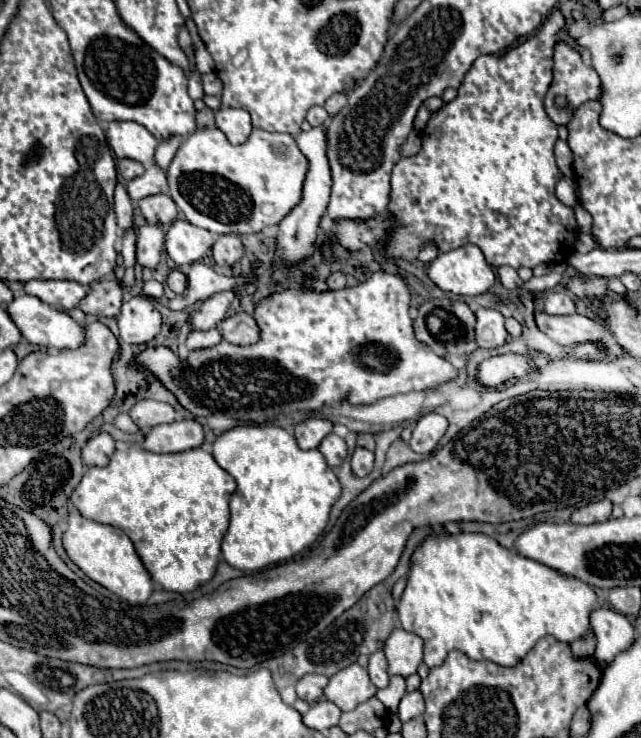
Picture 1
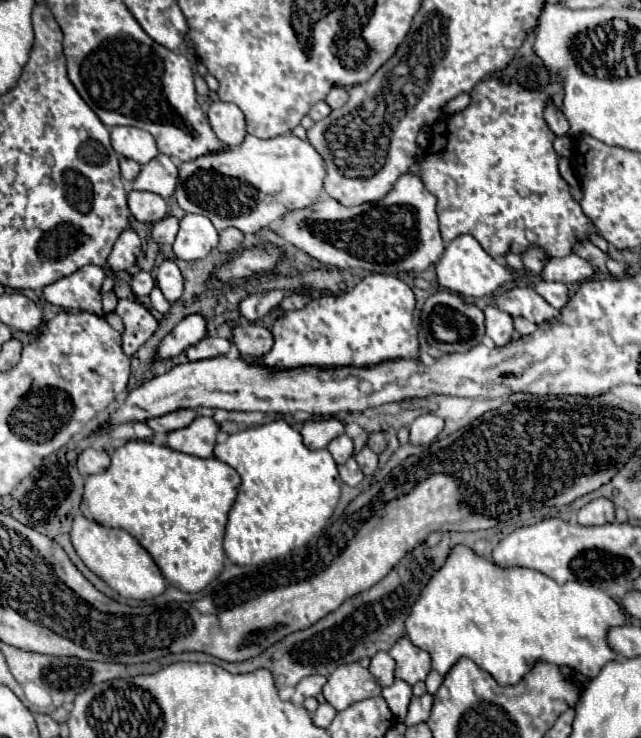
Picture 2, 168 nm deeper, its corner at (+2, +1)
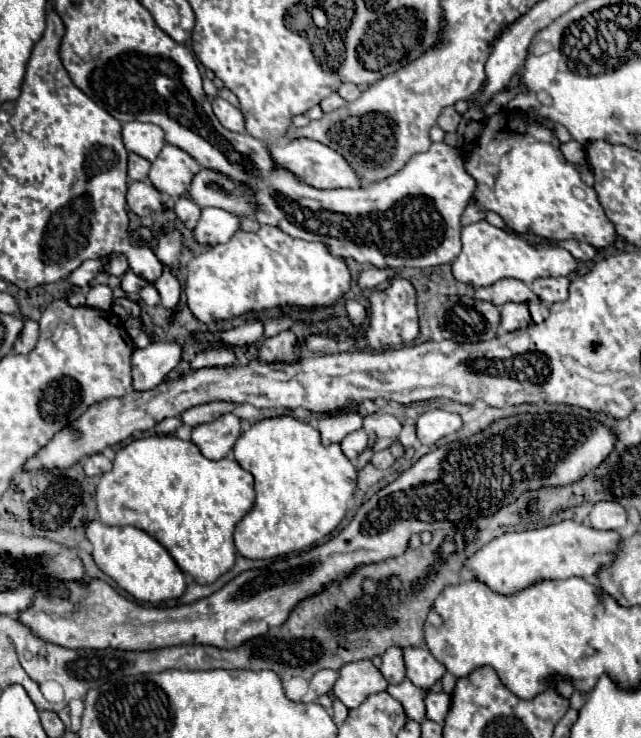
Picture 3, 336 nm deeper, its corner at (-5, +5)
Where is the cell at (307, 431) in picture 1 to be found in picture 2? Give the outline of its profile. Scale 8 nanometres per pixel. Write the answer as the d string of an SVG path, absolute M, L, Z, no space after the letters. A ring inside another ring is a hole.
M337 418L309 420L301 426L301 436L307 448L327 448L327 444L345 432L345 424Z

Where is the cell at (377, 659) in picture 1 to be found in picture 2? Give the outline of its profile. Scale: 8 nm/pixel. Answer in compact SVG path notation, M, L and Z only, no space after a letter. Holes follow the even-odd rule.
M377 652L373 658L371 658L371 666L369 666L369 672L375 676L375 680L381 684L381 686L389 686L393 684L395 680L395 660L387 654L387 652Z

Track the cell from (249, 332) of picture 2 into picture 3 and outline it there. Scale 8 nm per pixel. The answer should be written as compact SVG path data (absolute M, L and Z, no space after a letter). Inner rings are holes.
M286 330L272 338L262 338L258 346L258 358L264 362L292 362L300 356L296 354L296 336Z

